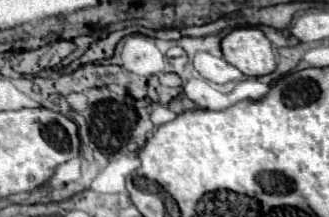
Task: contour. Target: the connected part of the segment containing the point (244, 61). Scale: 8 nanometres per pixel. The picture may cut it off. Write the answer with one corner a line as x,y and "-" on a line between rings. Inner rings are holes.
234,28
222,38
222,56
246,76
274,72
276,58
270,40
260,28

